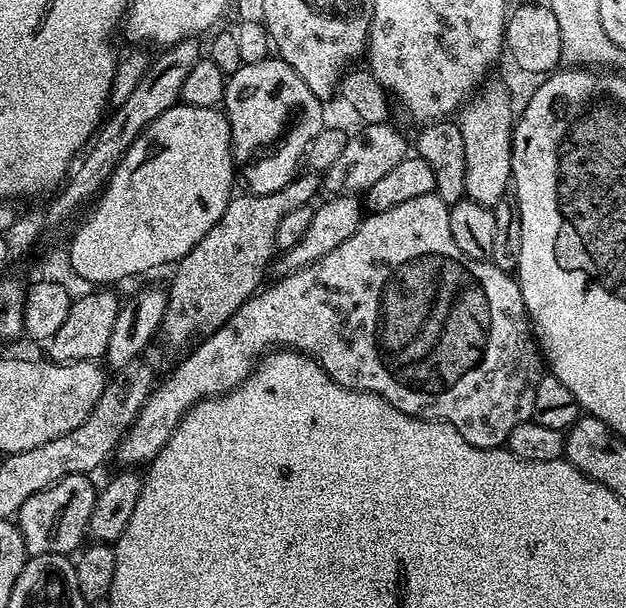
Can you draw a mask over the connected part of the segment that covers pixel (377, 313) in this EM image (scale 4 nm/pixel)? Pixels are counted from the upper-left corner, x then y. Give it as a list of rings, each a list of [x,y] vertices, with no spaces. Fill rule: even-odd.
[[[434,193],[431,195],[424,195],[423,197],[411,197],[411,201],[403,201],[403,205],[395,205],[391,209],[386,211],[379,211],[376,213],[369,213],[362,218],[361,223],[355,229],[355,233],[351,237],[347,237],[347,241],[343,241],[343,245],[339,245],[339,249],[331,249],[331,253],[327,253],[327,257],[323,257],[319,261],[315,261],[310,267],[301,267],[298,271],[290,271],[283,275],[283,279],[279,280],[274,287],[266,286],[264,289],[257,291],[256,294],[250,296],[245,303],[239,305],[239,309],[235,310],[233,316],[229,318],[221,327],[216,330],[210,330],[208,334],[204,336],[205,340],[166,377],[165,381],[160,385],[160,383],[154,388],[152,394],[149,395],[147,401],[141,407],[141,412],[135,417],[135,421],[131,426],[129,426],[129,432],[122,437],[121,443],[117,446],[115,452],[116,462],[122,463],[122,468],[125,469],[135,469],[139,467],[139,463],[142,465],[148,464],[153,458],[156,457],[159,452],[161,452],[167,445],[167,441],[175,433],[175,429],[181,424],[181,418],[187,414],[191,408],[197,403],[201,403],[204,399],[215,399],[218,395],[226,395],[228,391],[234,391],[235,388],[239,387],[245,378],[248,377],[249,372],[257,366],[259,360],[268,352],[270,349],[292,349],[294,351],[300,351],[316,360],[320,366],[328,373],[328,375],[337,382],[341,387],[350,387],[353,391],[361,392],[371,392],[373,395],[378,395],[383,397],[391,405],[395,405],[395,409],[399,409],[403,413],[408,415],[414,415],[417,419],[432,419],[438,423],[450,423],[455,429],[459,429],[459,433],[463,433],[463,437],[471,445],[476,447],[500,447],[502,445],[508,444],[509,434],[511,429],[515,429],[515,425],[523,425],[524,423],[530,422],[533,418],[533,410],[535,409],[535,389],[539,385],[543,374],[543,356],[541,354],[540,347],[537,346],[537,341],[533,333],[533,328],[529,321],[529,315],[525,312],[525,302],[523,301],[523,293],[521,292],[521,287],[517,283],[516,278],[510,272],[499,269],[491,261],[486,261],[483,259],[472,259],[467,257],[467,253],[463,253],[463,249],[459,249],[459,245],[455,245],[455,237],[451,237],[451,221],[449,220],[449,209],[450,206],[443,202],[440,197]]]

